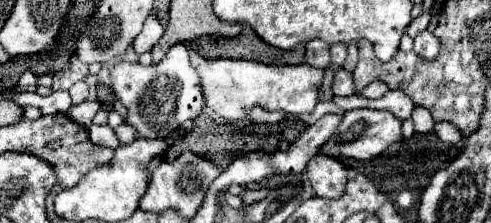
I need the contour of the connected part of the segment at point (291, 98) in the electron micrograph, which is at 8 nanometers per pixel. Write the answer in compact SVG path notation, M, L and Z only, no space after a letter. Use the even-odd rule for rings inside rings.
M191 53L191 65L199 73L205 105L225 119L241 121L247 117L251 107L259 105L267 111L287 111L291 115L311 113L319 87L323 83L325 69L315 69L311 65L265 65L257 61L233 61L233 59L203 59Z

